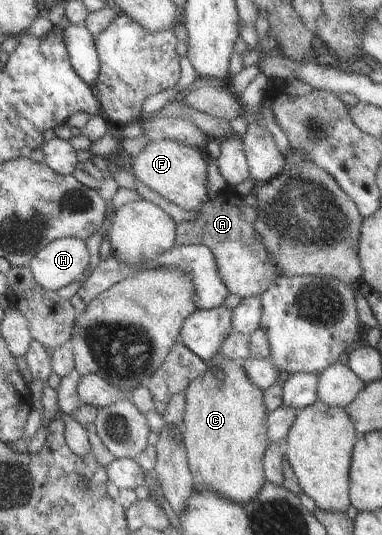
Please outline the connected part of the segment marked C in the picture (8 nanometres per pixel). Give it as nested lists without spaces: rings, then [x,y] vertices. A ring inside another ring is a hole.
[[[217,354],[211,356],[211,366],[203,372],[203,376],[195,378],[187,384],[182,391],[184,396],[185,412],[183,412],[183,432],[181,432],[181,444],[185,452],[185,462],[191,474],[193,492],[195,490],[213,490],[225,500],[245,504],[253,500],[257,490],[264,484],[262,474],[262,456],[266,450],[267,438],[265,438],[265,418],[267,410],[261,402],[261,390],[255,388],[247,378],[245,372],[239,368],[239,364],[221,358]]]

